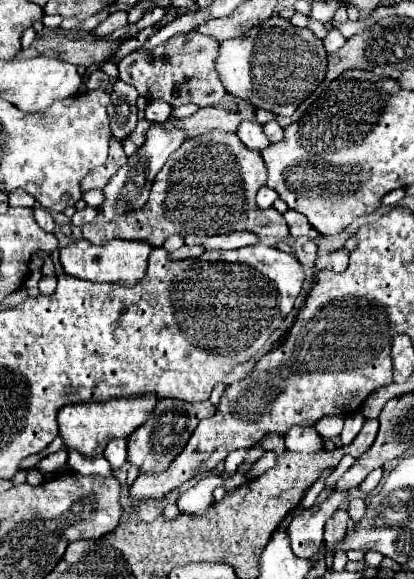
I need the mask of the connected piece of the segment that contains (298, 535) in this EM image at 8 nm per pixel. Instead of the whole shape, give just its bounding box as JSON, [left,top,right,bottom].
[287,490,349,558]

